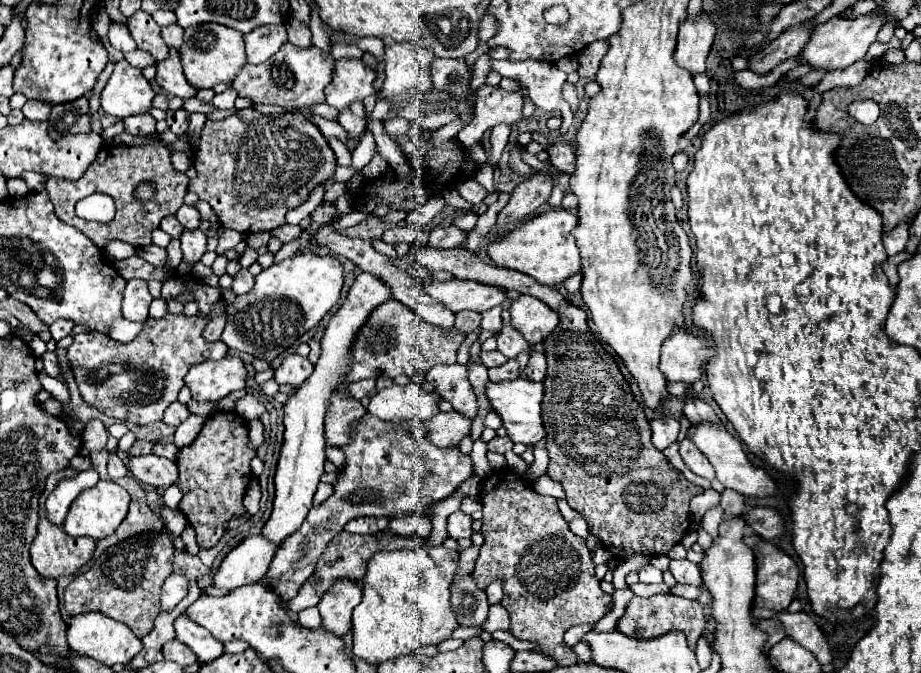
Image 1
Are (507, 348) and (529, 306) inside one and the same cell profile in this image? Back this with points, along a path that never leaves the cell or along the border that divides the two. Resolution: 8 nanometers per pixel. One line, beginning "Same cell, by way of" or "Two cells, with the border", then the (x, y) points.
Two cells, with the border (509, 310), (512, 316), (512, 327), (522, 333), (524, 339), (533, 347)

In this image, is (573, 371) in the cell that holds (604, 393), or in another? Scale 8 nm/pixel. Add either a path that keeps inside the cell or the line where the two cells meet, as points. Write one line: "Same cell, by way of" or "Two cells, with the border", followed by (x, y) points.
Same cell, by way of (588, 381)

